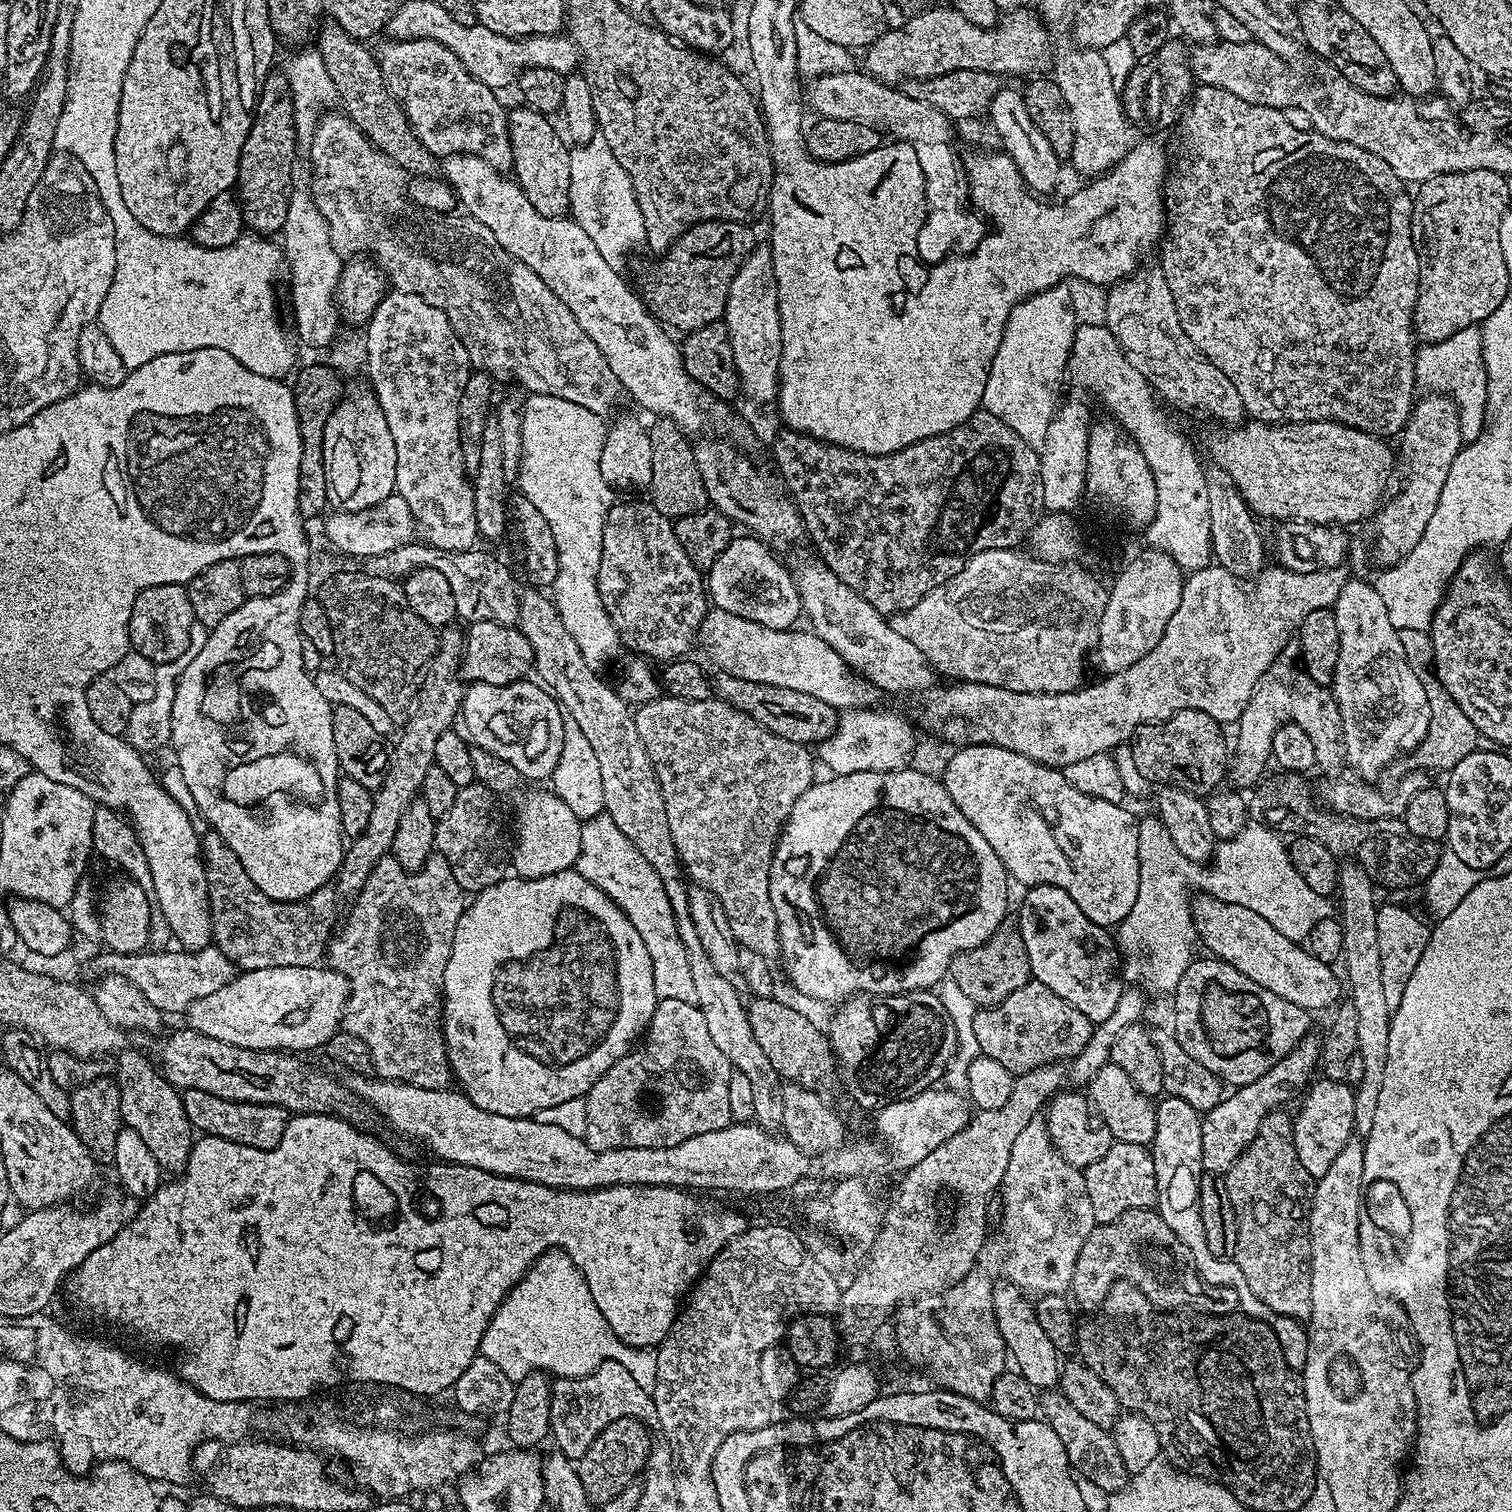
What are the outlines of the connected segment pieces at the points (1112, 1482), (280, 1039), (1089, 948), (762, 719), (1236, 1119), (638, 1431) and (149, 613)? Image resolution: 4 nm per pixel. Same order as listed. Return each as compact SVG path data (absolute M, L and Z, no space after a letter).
M1048 1390L1043 1393L1042 1416L1052 1428L1052 1435L1058 1438L1062 1446L1066 1446L1068 1463L1081 1481L1089 1480L1094 1487L1101 1488L1104 1494L1117 1492L1128 1485L1130 1473L1123 1465L1113 1433L1102 1426L1094 1426L1094 1422L1090 1422L1079 1410L1074 1410L1063 1392Z
M282 966L248 970L241 971L234 980L214 994L194 1001L186 1011L186 1024L198 1034L218 1038L218 1042L230 1042L230 1046L249 1048L255 1052L283 1050L289 1054L305 1054L311 1048L323 1049L328 1039L341 1031L347 1001L348 982L330 966Z
M1034 884L1025 892L1028 893L1020 904L1018 919L1035 980L1042 982L1042 986L1050 986L1074 1010L1082 1010L1093 1025L1110 1018L1114 1006L1118 1006L1118 998L1126 991L1125 985L1120 985L1122 956L1113 933L1090 922L1078 910L1078 902L1058 886Z
M717 671L714 676L714 696L732 704L734 710L754 718L766 730L778 734L778 738L790 738L805 746L819 745L821 740L832 736L838 727L837 709L830 707L822 698L802 694L802 690L786 690L782 686L770 686L762 682L746 682L746 678L734 678L734 674Z
M1309 1034L1300 1040L1298 1046L1294 1046L1294 1050L1290 1050L1290 1054L1286 1054L1286 1058L1275 1064L1262 1079L1254 1084L1239 1085L1233 1091L1236 1092L1233 1096L1225 1095L1220 1104L1214 1106L1214 1110L1203 1113L1200 1125L1202 1168L1205 1173L1223 1177L1224 1173L1230 1170L1230 1166L1238 1162L1250 1142L1254 1142L1264 1119L1272 1112L1283 1109L1287 1100L1295 1101L1296 1088L1303 1089L1313 1079L1312 1071L1315 1070L1316 1063L1321 1063L1322 1060L1322 1044L1317 1037L1315 1040L1314 1036Z
M618 1416L616 1421L610 1421L594 1442L590 1443L589 1448L576 1462L576 1473L589 1504L601 1506L617 1498L626 1486L630 1486L643 1473L650 1451L648 1432L649 1429L642 1421L630 1416Z
M155 584L142 590L134 602L128 623L128 643L131 651L142 654L142 658L150 658L152 664L174 662L187 653L196 623L185 585Z

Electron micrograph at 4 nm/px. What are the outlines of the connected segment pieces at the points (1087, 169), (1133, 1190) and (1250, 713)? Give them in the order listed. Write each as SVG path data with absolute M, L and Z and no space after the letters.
M1072 46L1069 52L1064 52L1056 60L1056 73L1054 73L1054 79L1058 90L1062 90L1062 98L1066 98L1066 106L1070 106L1070 118L1074 122L1074 150L1072 151L1070 157L1070 163L1077 168L1080 172L1085 172L1085 177L1095 178L1103 173L1109 172L1114 165L1122 159L1122 157L1129 152L1134 143L1134 137L1132 137L1132 132L1134 133L1134 126L1129 122L1128 115L1124 113L1124 105L1122 103L1121 93L1118 91L1118 80L1112 77L1112 68L1108 65L1108 60L1103 51L1097 50L1095 48L1086 48L1083 46Z
M1114 1142L1098 1162L1083 1169L1086 1178L1086 1194L1090 1194L1090 1206L1094 1206L1097 1224L1114 1222L1126 1210L1152 1208L1156 1202L1156 1175L1154 1158L1143 1144L1122 1144Z
M1284 659L1275 660L1266 670L1266 674L1262 674L1262 678L1258 678L1258 686L1254 686L1254 694L1250 694L1250 702L1246 702L1246 710L1242 710L1239 721L1235 725L1236 744L1234 740L1234 755L1230 760L1230 780L1237 784L1233 784L1237 789L1245 790L1244 788L1250 787L1251 784L1251 788L1260 784L1265 775L1264 767L1272 760L1274 734L1278 734L1278 730L1283 724L1302 726L1302 730L1310 737L1316 763L1321 769L1323 767L1336 768L1339 764L1345 763L1344 735L1340 729L1340 711L1336 705L1336 699L1332 697L1332 693L1327 687L1314 682L1314 678L1310 678L1310 674L1306 674L1295 659L1292 659L1293 661Z

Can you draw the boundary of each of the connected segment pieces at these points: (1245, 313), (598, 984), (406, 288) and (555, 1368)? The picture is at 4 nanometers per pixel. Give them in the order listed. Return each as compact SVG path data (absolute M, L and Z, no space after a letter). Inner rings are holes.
M1200 84L1193 91L1179 121L1180 128L1180 161L1175 161L1174 171L1169 175L1164 186L1164 198L1166 201L1166 235L1163 237L1162 245L1164 249L1160 252L1159 267L1164 269L1164 277L1170 286L1170 294L1174 294L1174 302L1178 310L1178 322L1182 322L1182 330L1186 330L1186 338L1194 342L1196 349L1203 354L1205 360L1209 360L1230 382L1234 382L1234 390L1238 390L1238 398L1242 398L1242 406L1245 413L1251 419L1259 420L1261 424L1304 424L1307 420L1333 420L1339 424L1345 424L1351 428L1357 428L1363 432L1368 432L1371 436L1381 438L1395 437L1403 433L1404 425L1408 423L1409 416L1412 415L1414 397L1418 392L1416 383L1416 357L1418 355L1418 337L1412 326L1412 315L1414 306L1418 298L1420 289L1420 259L1416 253L1416 242L1412 231L1412 202L1413 197L1407 192L1406 184L1400 180L1398 174L1394 172L1380 157L1368 153L1358 146L1351 145L1350 142L1335 141L1326 138L1322 134L1309 130L1307 127L1299 128L1296 124L1291 124L1287 120L1285 113L1279 108L1271 108L1266 105L1252 105L1244 102L1235 94L1230 94L1228 90L1215 88L1214 86Z
M575 870L533 880L505 878L494 886L475 893L473 900L476 901L473 904L471 901L465 907L462 918L458 918L450 962L446 962L444 975L442 1027L444 1045L448 1048L448 1064L452 1067L455 1083L461 1084L457 1085L474 1106L490 1110L490 1114L503 1116L532 1118L542 1110L550 1110L562 1106L564 1102L570 1102L570 1098L587 1097L594 1082L598 1082L598 1078L606 1074L606 1070L610 1070L614 1062L631 1052L637 1041L648 1031L648 1024L656 1009L658 997L654 990L654 970L650 954L646 954L646 946L638 930L634 930L624 911L609 896L602 894L602 890L594 886L594 882L586 882L586 878L582 878L582 874Z
M339 111L336 112L328 112L325 116L323 113L319 117L316 127L312 130L311 141L307 145L307 148L309 147L308 160L312 163L312 184L310 183L312 200L326 222L328 240L332 243L332 249L342 258L356 258L361 254L367 254L384 271L385 276L388 277L389 285L395 291L418 294L422 298L426 298L426 302L430 302L430 306L438 306L443 310L446 318L450 318L450 326L466 346L468 360L473 369L487 372L493 378L513 376L525 388L525 393L534 396L566 398L566 402L574 402L574 406L582 406L586 410L598 414L601 418L607 417L607 412L614 411L616 403L619 402L620 396L622 397L622 389L618 378L614 374L614 370L610 370L610 362L606 362L602 350L598 350L598 346L594 346L594 342L590 342L589 336L586 335L586 330L582 330L582 326L578 326L578 318L574 318L574 314L570 314L566 302L562 302L562 298L558 298L558 294L554 294L554 290L550 290L550 286L546 286L546 282L542 282L542 278L538 278L538 274L534 274L534 270L530 270L530 266L526 266L521 260L511 256L500 245L498 238L494 238L494 234L490 234L490 230L486 230L486 226L482 226L482 222L478 222L474 217L467 214L451 216L448 213L451 211L437 210L432 206L412 203L406 191L409 177L404 169L400 168L386 154L382 154L382 150L375 148L364 137L362 130L358 130L358 126L348 119L347 115L341 114Z
M559 1250L544 1252L528 1267L528 1272L511 1290L508 1297L498 1306L494 1318L482 1334L479 1355L497 1368L503 1376L513 1382L526 1378L531 1372L547 1372L553 1377L576 1377L590 1374L602 1362L613 1360L621 1363L631 1377L651 1393L656 1381L656 1354L647 1348L629 1348L612 1332L612 1327L602 1318L586 1278L574 1266L570 1257Z

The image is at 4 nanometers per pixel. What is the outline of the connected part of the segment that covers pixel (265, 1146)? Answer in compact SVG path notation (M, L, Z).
M186 1088L183 1089L182 1095L186 1118L192 1123L197 1133L217 1136L258 1150L270 1150L278 1146L278 1142L282 1142L282 1134L286 1134L290 1114L285 1108L279 1108L273 1104L251 1104L218 1098L214 1094L206 1094L206 1090Z

